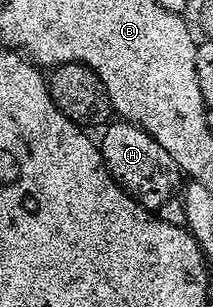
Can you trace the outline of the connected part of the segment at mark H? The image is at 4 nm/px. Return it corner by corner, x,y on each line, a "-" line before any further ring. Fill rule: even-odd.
112,121
103,128
104,136
99,136
98,146
104,159
106,169
114,177
114,181
134,201
138,201
149,209
160,209
164,202
176,191
176,182
182,179
180,166
146,133
133,123
-
105,130
105,131
104,131

